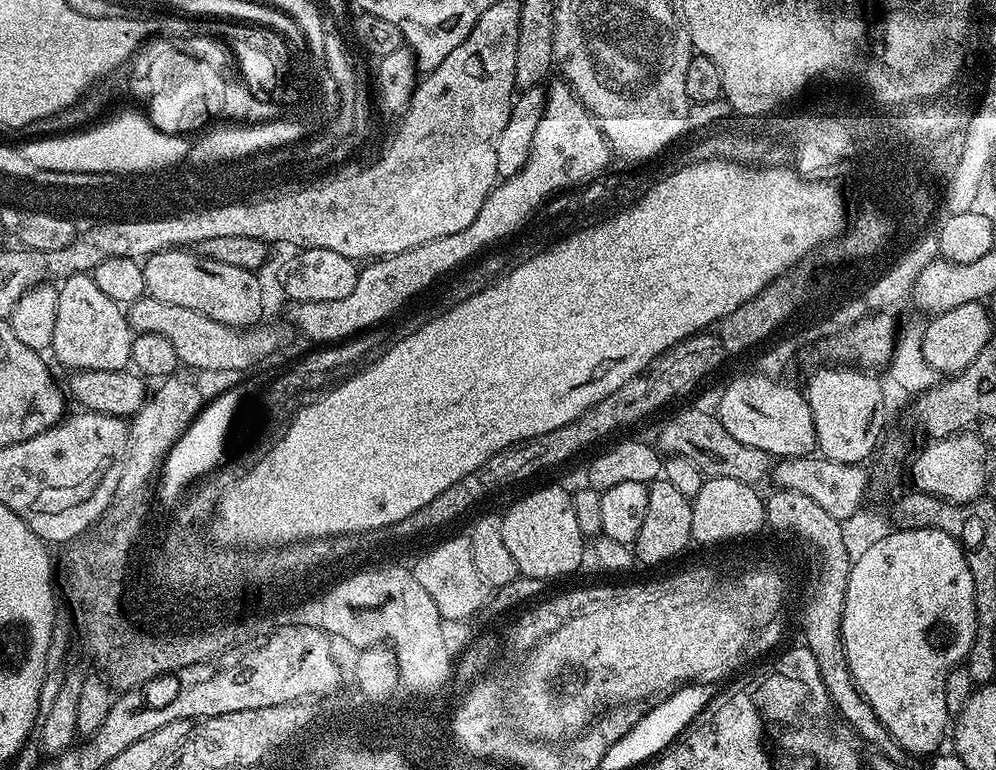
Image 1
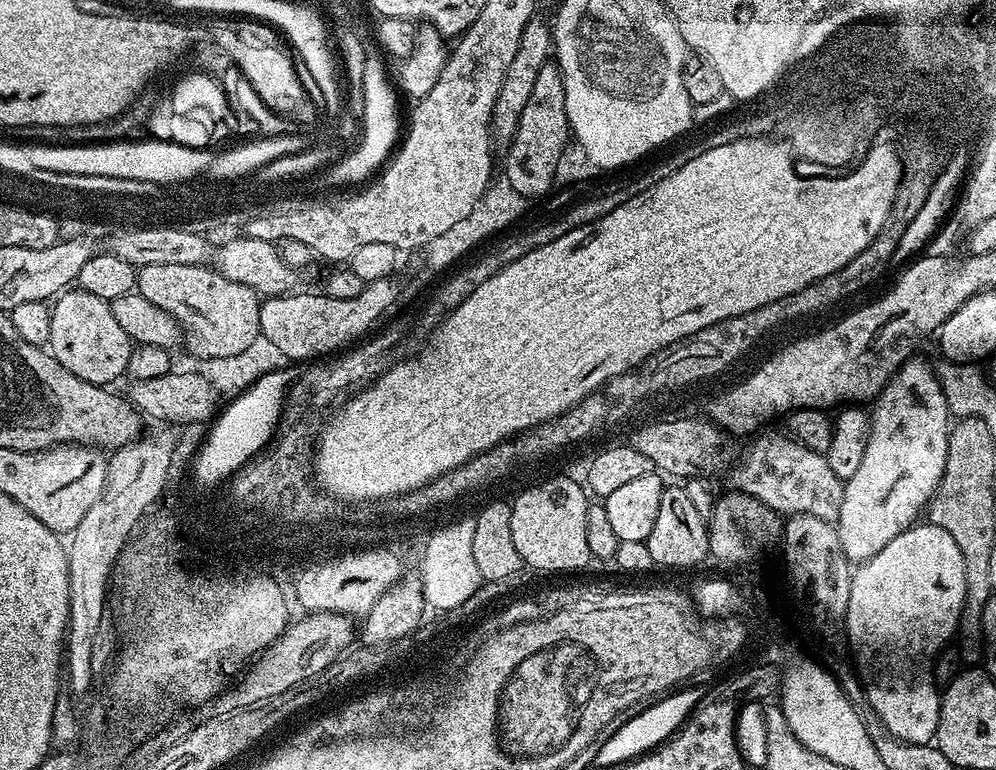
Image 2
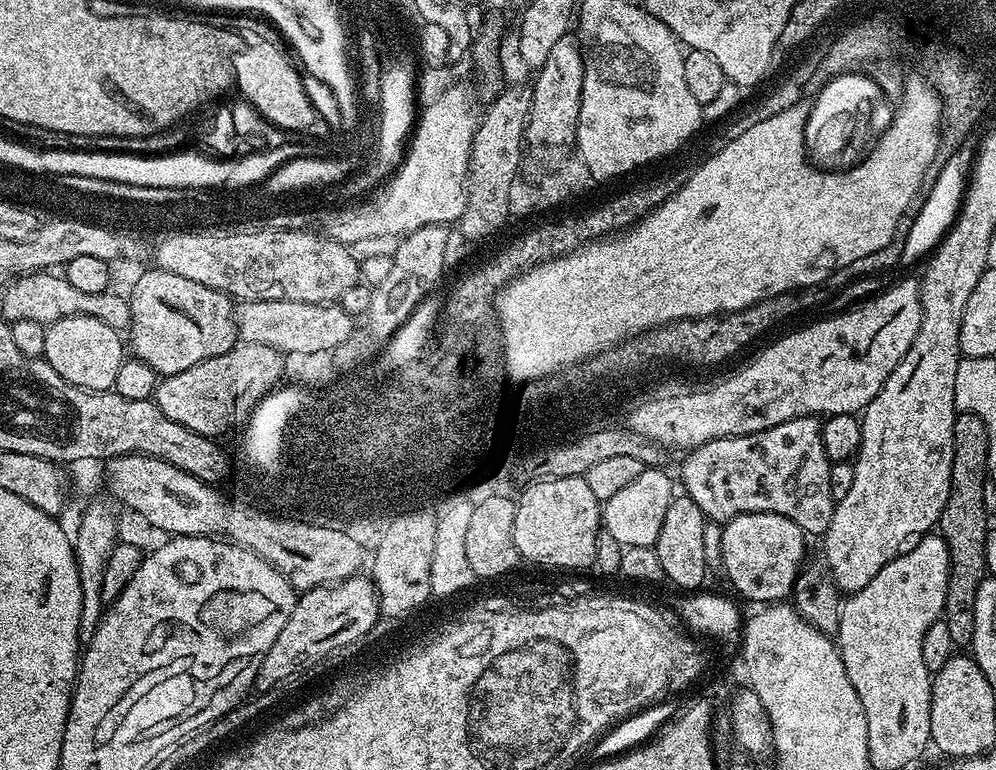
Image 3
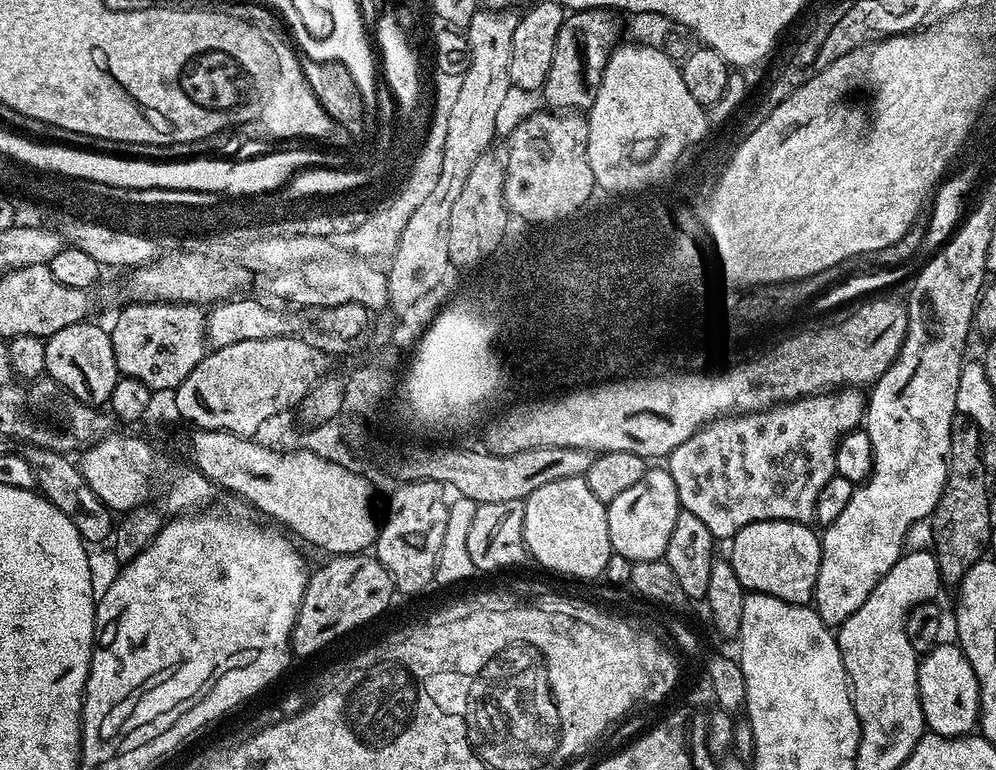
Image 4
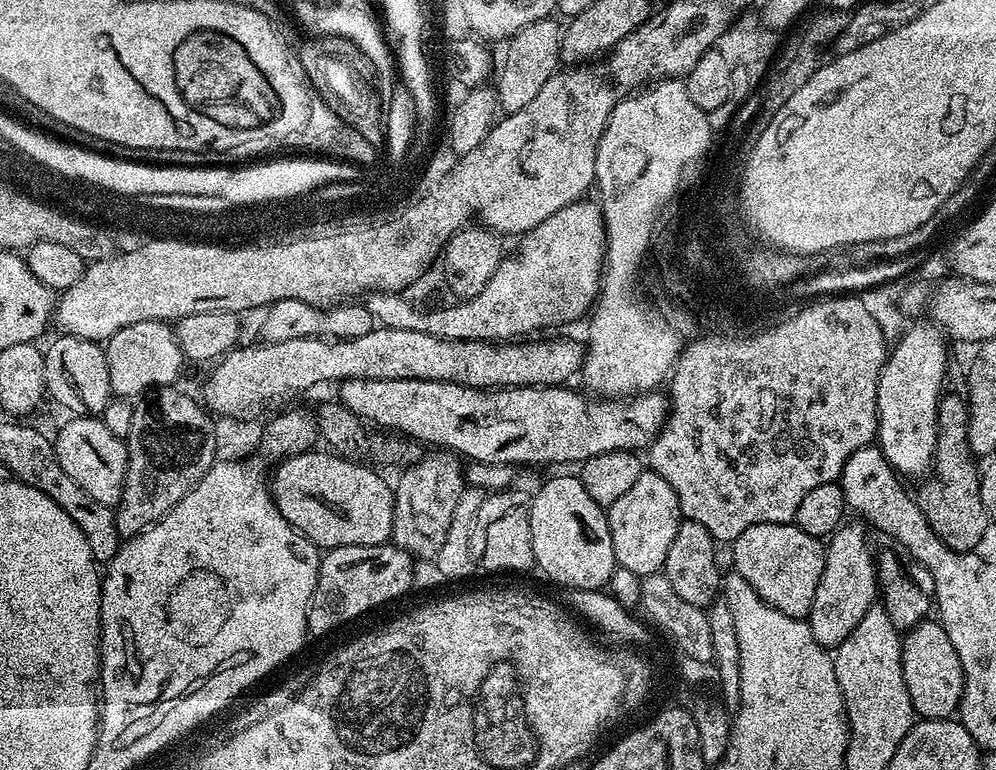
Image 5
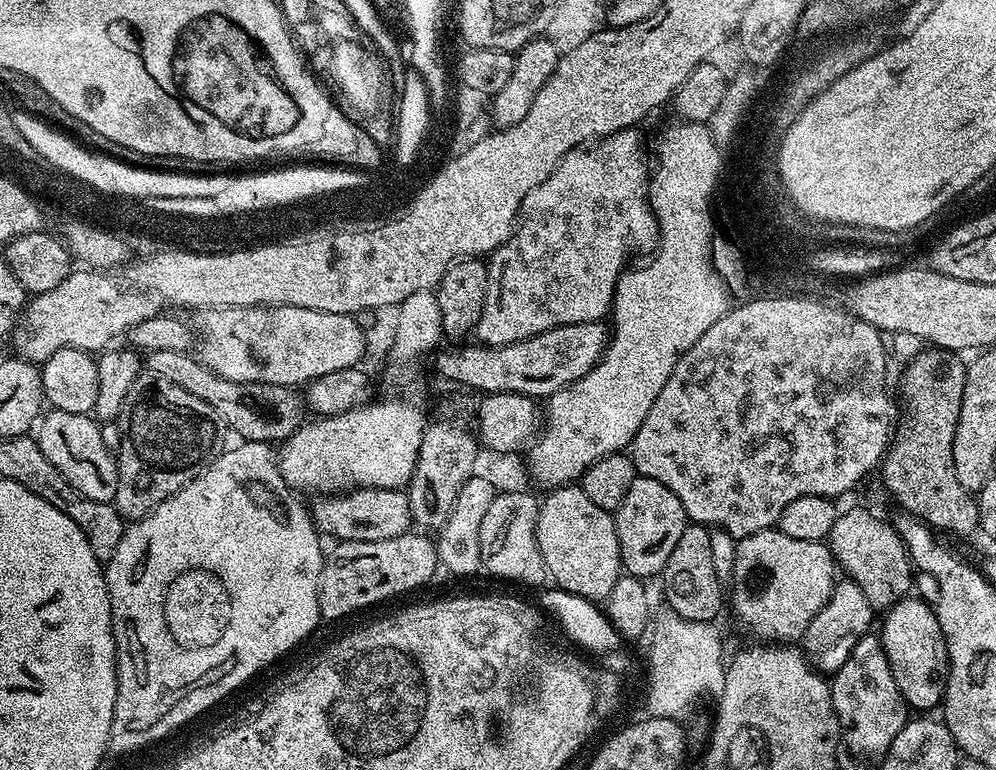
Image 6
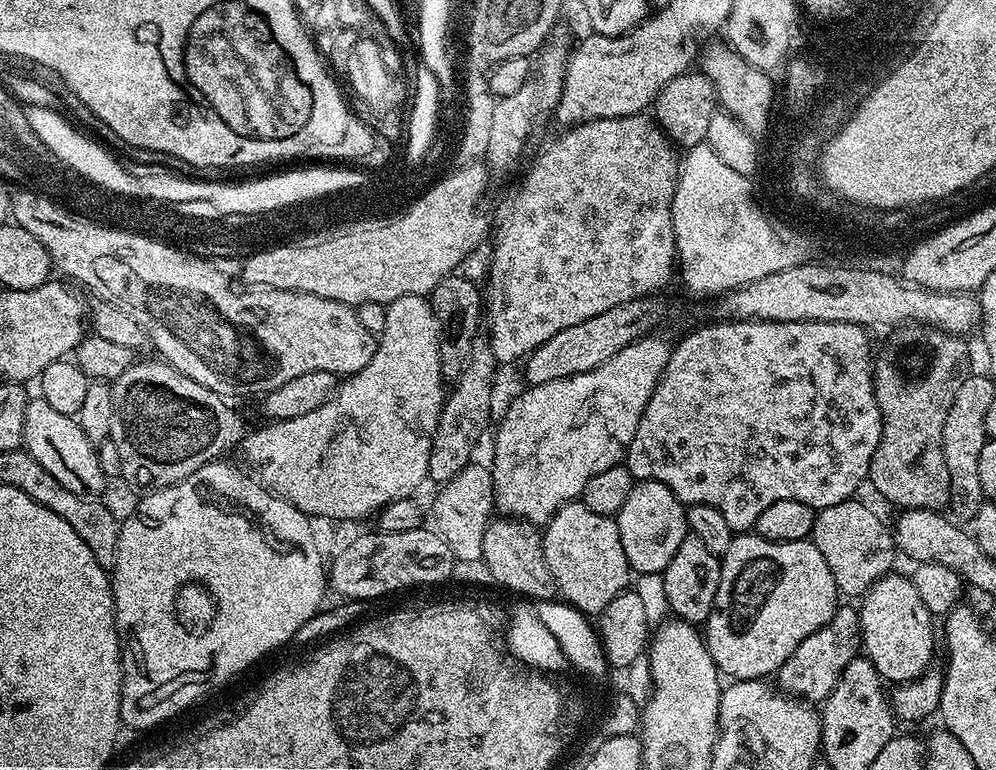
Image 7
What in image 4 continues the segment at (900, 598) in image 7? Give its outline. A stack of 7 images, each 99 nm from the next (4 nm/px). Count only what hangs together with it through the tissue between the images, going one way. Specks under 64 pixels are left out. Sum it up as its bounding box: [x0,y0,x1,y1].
[918,643,980,736]

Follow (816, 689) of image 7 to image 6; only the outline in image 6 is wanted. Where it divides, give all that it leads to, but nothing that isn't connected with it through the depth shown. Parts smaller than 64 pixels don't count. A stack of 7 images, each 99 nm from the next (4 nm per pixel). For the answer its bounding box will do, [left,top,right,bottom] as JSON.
[802,578,874,674]

